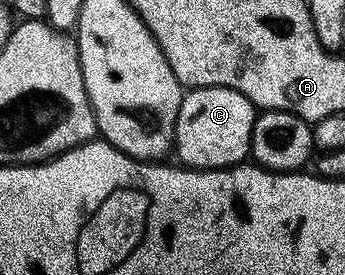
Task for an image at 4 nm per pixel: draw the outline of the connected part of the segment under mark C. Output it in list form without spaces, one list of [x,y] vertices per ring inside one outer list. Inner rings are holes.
[[[219,85],[207,89],[191,89],[180,103],[180,111],[174,124],[173,152],[178,152],[177,160],[183,166],[192,169],[228,169],[232,165],[241,165],[250,157],[255,116],[254,104],[244,95],[240,95],[240,91]]]

